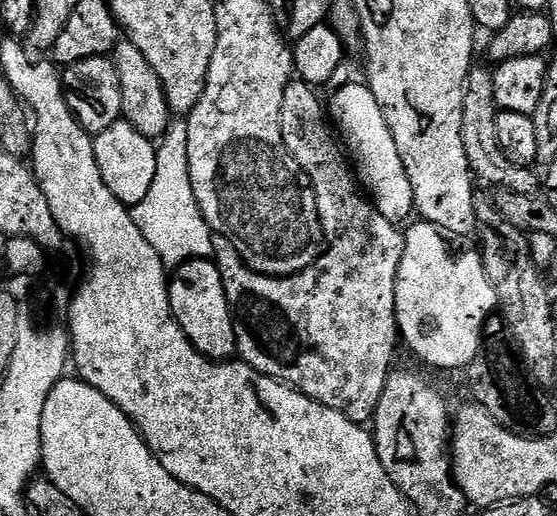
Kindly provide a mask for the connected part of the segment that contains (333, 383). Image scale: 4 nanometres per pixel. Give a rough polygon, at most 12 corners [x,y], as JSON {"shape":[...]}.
{"shape":[[307,82],[279,128],[327,243],[259,274],[213,239],[240,361],[365,424],[405,236]]}

